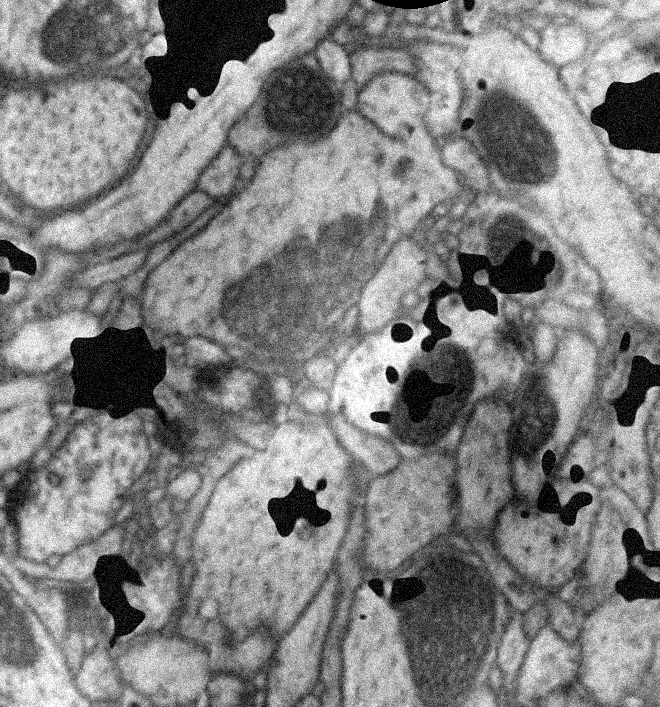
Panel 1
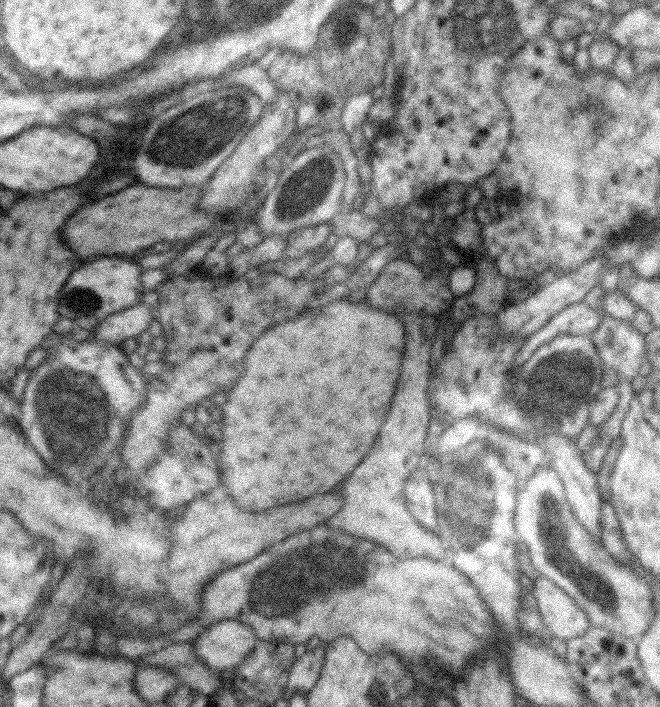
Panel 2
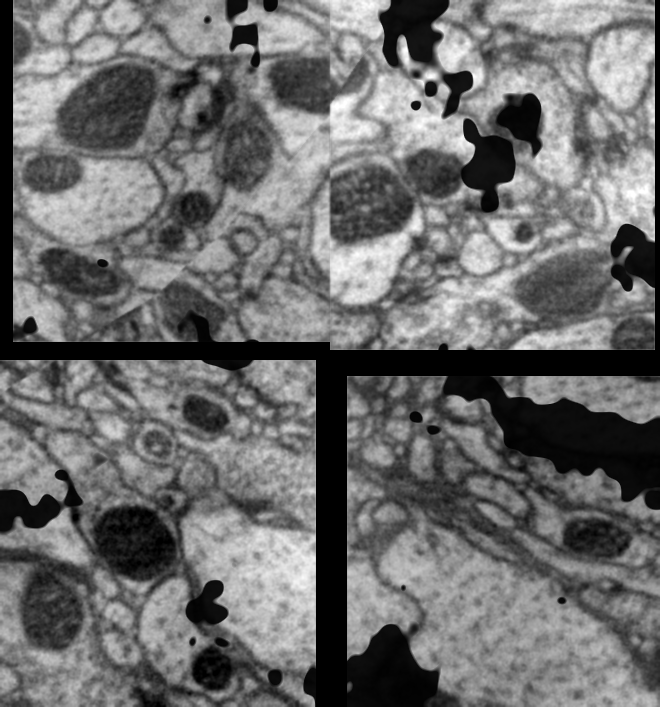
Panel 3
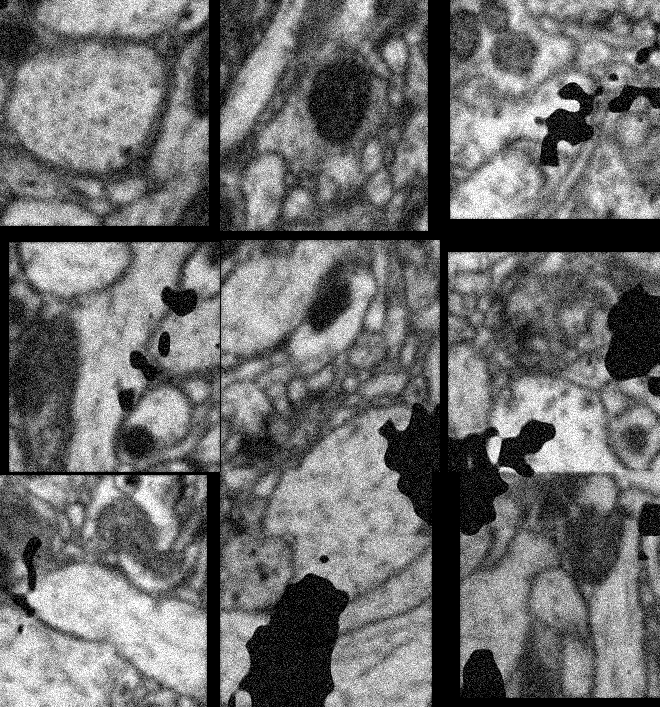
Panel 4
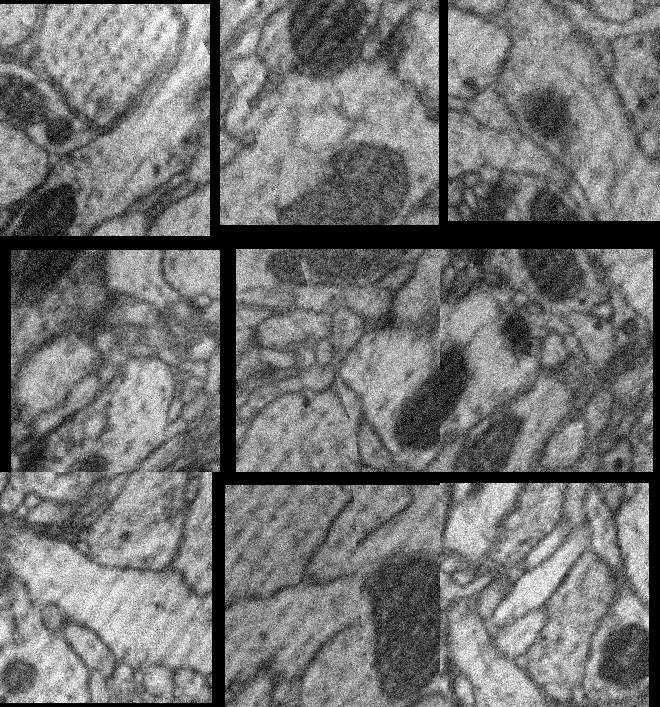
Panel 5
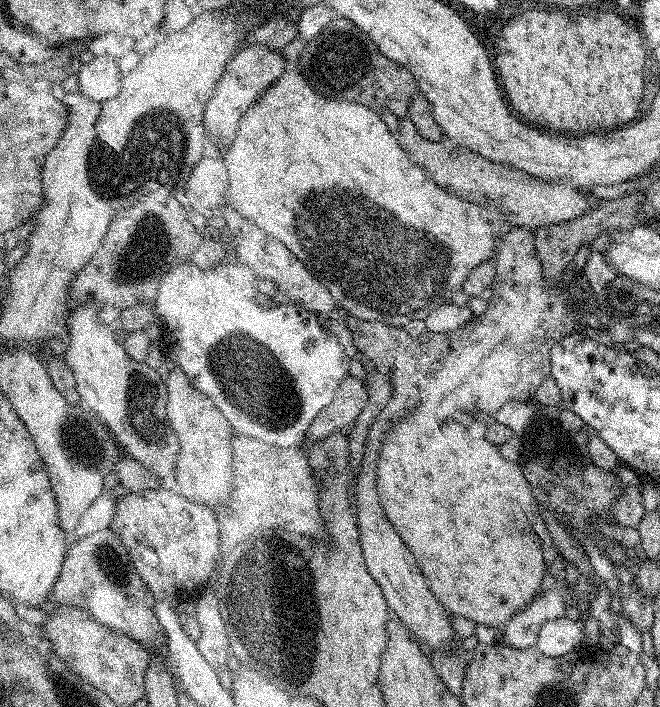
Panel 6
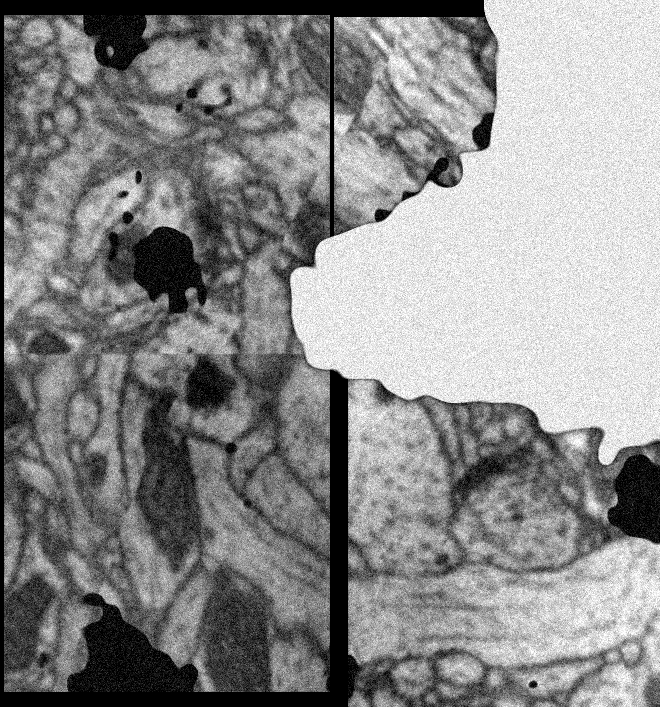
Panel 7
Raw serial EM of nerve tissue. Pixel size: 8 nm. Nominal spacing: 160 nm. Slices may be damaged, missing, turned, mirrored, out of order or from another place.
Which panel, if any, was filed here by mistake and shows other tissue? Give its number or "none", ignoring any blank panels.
3

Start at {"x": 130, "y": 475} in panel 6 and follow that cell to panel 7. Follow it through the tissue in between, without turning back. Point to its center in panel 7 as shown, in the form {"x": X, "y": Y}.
{"x": 82, "y": 417}

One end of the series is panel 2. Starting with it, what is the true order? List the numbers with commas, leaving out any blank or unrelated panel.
2, 4, 7, 5, 1, 6

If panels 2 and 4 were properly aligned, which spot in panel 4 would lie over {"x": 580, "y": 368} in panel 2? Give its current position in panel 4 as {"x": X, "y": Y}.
{"x": 657, "y": 426}

